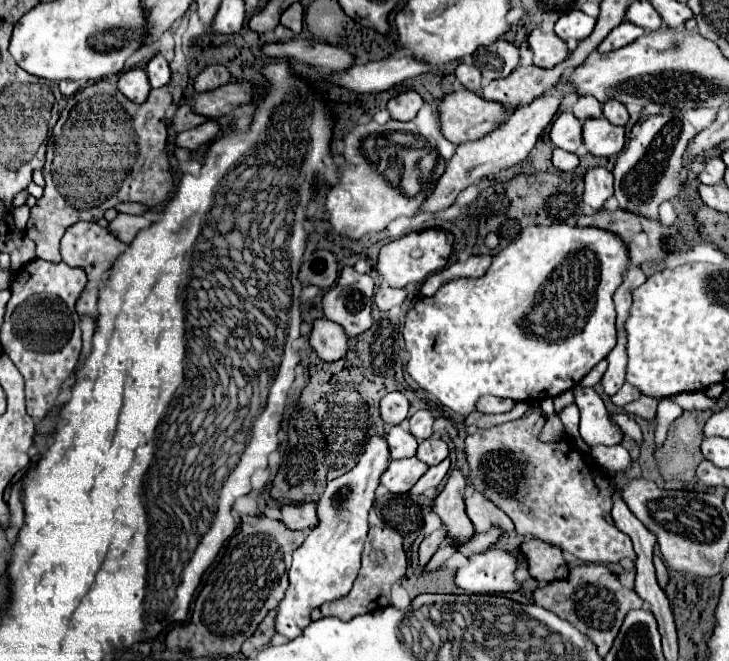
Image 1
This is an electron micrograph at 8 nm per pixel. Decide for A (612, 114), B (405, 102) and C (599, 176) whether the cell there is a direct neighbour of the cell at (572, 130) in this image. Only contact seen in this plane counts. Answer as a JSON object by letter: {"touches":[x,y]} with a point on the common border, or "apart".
{"A":"apart","B":"apart","C":"apart"}

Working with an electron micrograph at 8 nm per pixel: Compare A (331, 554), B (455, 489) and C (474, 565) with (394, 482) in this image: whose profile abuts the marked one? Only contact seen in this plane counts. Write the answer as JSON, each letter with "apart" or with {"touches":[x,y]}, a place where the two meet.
{"A":{"touches":[384,471]},"B":"apart","C":"apart"}

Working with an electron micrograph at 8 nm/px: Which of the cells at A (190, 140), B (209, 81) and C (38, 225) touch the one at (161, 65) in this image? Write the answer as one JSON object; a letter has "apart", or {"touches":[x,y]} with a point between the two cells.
{"A":"apart","B":"apart","C":{"touches":[159,87]}}

